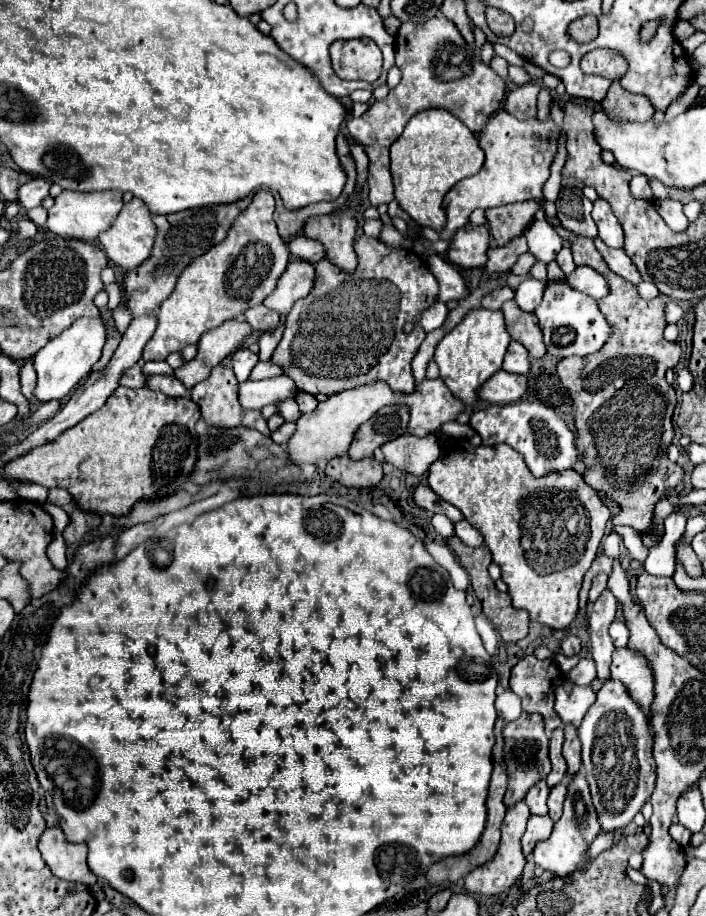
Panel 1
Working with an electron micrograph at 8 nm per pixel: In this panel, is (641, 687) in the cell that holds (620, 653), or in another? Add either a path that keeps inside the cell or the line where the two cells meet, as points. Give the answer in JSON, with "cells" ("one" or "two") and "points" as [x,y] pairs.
{"cells":"one","points":[[635,669]]}

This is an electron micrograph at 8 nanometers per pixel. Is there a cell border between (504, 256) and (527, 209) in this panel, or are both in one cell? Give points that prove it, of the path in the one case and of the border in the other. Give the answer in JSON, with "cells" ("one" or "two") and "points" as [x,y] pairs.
{"cells":"two","points":[[496,247],[500,248],[500,246],[506,246],[506,244],[508,244],[508,242],[512,238],[515,238],[516,236],[522,234]]}

